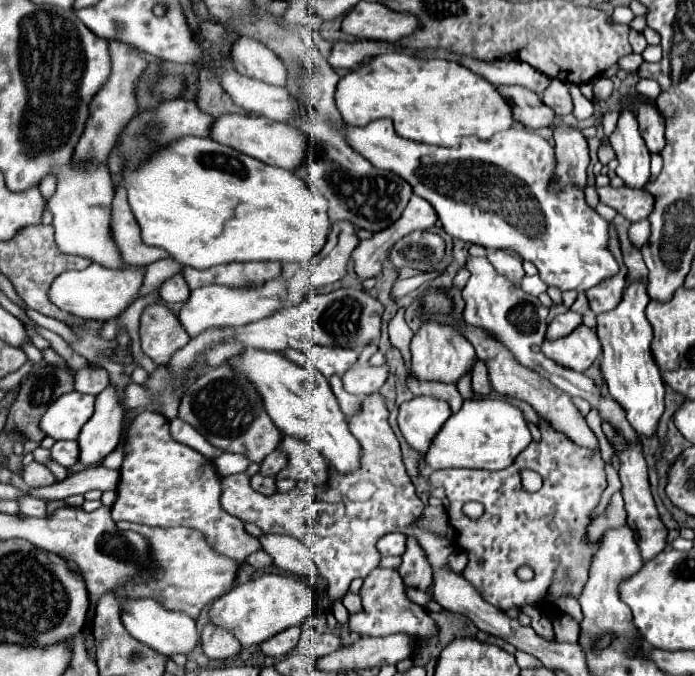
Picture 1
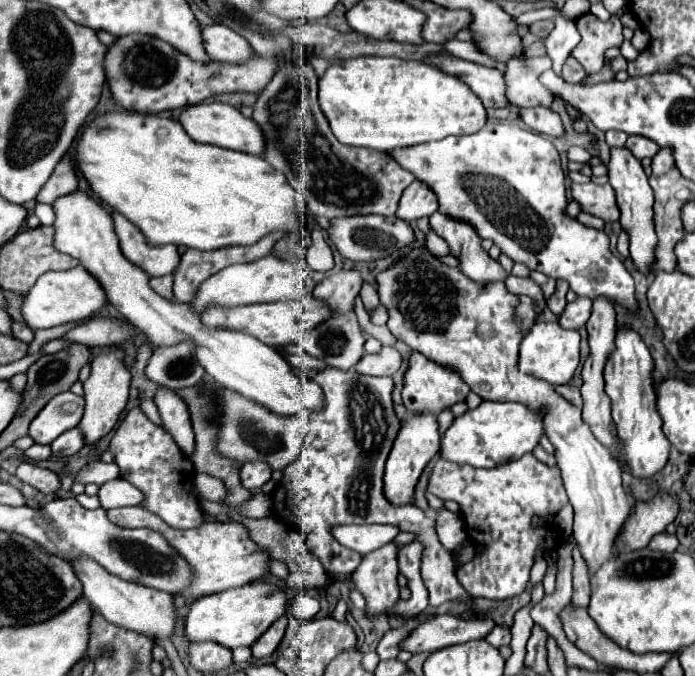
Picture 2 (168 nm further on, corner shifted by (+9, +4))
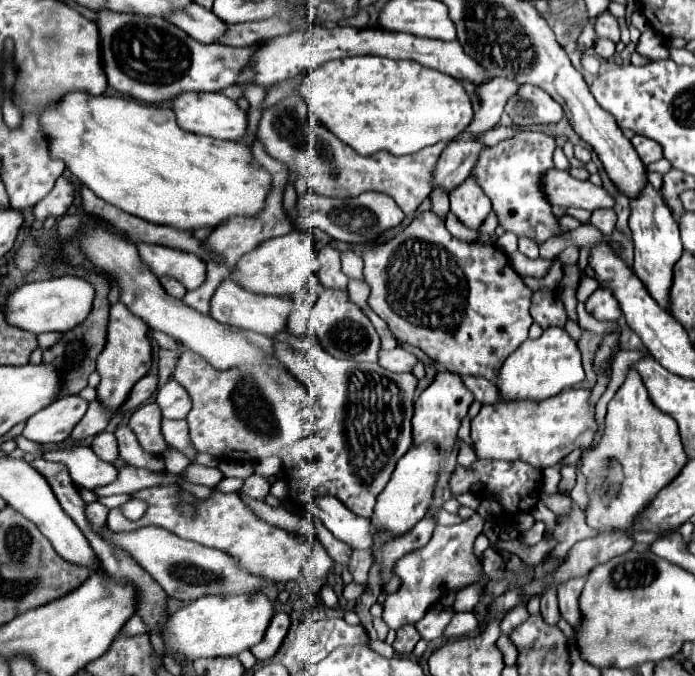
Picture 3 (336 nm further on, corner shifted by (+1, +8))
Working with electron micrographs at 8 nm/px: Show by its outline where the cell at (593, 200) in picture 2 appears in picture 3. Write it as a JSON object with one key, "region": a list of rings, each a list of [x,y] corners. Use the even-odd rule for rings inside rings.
{"region":[[[550,169],[544,191],[548,193],[548,201],[552,205],[562,207],[580,207],[588,211],[596,209],[614,209],[614,197],[604,189],[590,181],[580,181],[572,177],[568,171]]]}

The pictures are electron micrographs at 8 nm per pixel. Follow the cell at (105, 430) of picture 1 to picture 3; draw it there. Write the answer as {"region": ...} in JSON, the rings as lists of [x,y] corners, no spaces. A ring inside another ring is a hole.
{"region":[[[114,303],[110,307],[110,321],[108,321],[108,341],[104,351],[98,355],[96,371],[100,373],[100,385],[96,387],[96,399],[106,407],[110,415],[114,415],[128,399],[128,393],[136,385],[140,377],[150,371],[150,341],[148,341],[148,327],[136,315],[132,315],[124,303]]]}

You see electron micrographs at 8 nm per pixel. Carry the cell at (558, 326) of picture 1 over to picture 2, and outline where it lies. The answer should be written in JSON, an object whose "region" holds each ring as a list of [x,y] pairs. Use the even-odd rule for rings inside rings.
{"region":[[[578,297],[574,303],[568,303],[566,305],[566,309],[560,315],[558,323],[564,329],[580,329],[580,327],[586,325],[590,313],[592,313],[592,299]]]}

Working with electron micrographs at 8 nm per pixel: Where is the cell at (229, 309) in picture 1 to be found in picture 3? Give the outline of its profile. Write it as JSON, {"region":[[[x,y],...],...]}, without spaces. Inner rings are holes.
{"region":[[[292,231],[284,237],[266,241],[258,245],[252,253],[244,255],[232,271],[232,279],[244,287],[246,291],[260,295],[278,295],[278,297],[294,297],[306,281],[318,271],[318,253],[316,241],[310,235],[302,235]]]}

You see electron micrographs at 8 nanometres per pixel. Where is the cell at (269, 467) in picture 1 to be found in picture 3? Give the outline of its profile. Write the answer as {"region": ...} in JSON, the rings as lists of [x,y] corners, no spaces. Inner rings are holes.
{"region":[[[252,473],[246,481],[244,481],[244,487],[242,491],[248,495],[248,497],[256,497],[256,499],[264,499],[270,491],[270,483],[266,477],[258,475],[258,473]]]}

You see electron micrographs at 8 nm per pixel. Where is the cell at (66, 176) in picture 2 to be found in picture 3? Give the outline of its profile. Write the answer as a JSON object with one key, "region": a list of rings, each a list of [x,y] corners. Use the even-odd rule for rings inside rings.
{"region":[[[62,175],[56,181],[54,189],[40,203],[34,205],[34,217],[36,219],[46,219],[48,215],[62,217],[72,205],[72,201],[74,201],[74,183]]]}

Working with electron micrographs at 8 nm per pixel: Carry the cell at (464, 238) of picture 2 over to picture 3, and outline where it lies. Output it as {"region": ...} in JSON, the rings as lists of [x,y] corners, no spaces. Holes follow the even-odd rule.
{"region":[[[466,179],[450,193],[450,211],[468,229],[478,229],[486,221],[492,207],[484,191],[476,185],[476,181]]]}

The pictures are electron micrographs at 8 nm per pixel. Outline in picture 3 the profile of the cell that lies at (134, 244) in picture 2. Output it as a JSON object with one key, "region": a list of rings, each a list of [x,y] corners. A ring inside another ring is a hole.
{"region":[[[136,243],[136,249],[158,277],[174,277],[186,289],[196,289],[196,285],[204,281],[204,261],[200,261],[200,257],[194,253],[152,243]]]}

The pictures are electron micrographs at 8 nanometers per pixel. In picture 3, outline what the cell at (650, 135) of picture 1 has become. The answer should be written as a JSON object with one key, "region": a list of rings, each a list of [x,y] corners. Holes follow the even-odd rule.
{"region":[[[634,135],[634,137],[632,137],[632,145],[634,145],[634,149],[636,149],[636,153],[640,155],[640,159],[642,159],[644,165],[650,165],[650,163],[654,163],[654,161],[658,161],[658,159],[662,157],[660,145],[658,145],[656,141],[648,139],[648,137]]]}

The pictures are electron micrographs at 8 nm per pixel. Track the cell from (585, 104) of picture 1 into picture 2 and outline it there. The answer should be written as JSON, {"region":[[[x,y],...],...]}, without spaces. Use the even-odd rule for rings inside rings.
{"region":[[[544,7],[544,9],[538,9],[538,11],[530,11],[524,17],[552,17],[554,19],[556,25],[554,25],[554,29],[550,31],[550,35],[546,39],[546,49],[548,49],[548,57],[554,63],[552,69],[560,75],[566,57],[580,43],[580,33],[576,29],[576,23],[574,21],[566,21],[558,13],[558,9],[554,9],[554,7]]]}

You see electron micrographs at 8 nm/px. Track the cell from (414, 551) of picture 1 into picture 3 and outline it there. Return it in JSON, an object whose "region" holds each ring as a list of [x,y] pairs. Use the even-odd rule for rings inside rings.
{"region":[[[474,513],[470,519],[458,525],[450,525],[450,527],[436,525],[428,545],[404,555],[396,563],[394,575],[402,579],[402,587],[394,595],[388,595],[382,613],[382,619],[388,623],[390,629],[400,629],[406,623],[420,621],[428,611],[428,607],[440,601],[440,597],[446,591],[460,591],[480,579],[482,567],[472,553],[472,545],[478,533],[482,533],[482,527],[484,527],[484,517],[480,517],[478,513]]]}

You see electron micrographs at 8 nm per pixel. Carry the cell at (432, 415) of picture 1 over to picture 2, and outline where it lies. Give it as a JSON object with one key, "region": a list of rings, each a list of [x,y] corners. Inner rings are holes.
{"region":[[[418,413],[410,419],[402,421],[402,429],[394,441],[394,447],[386,461],[384,473],[384,497],[394,505],[410,505],[414,503],[414,487],[428,465],[428,461],[440,451],[440,433],[436,417],[430,413]]]}

